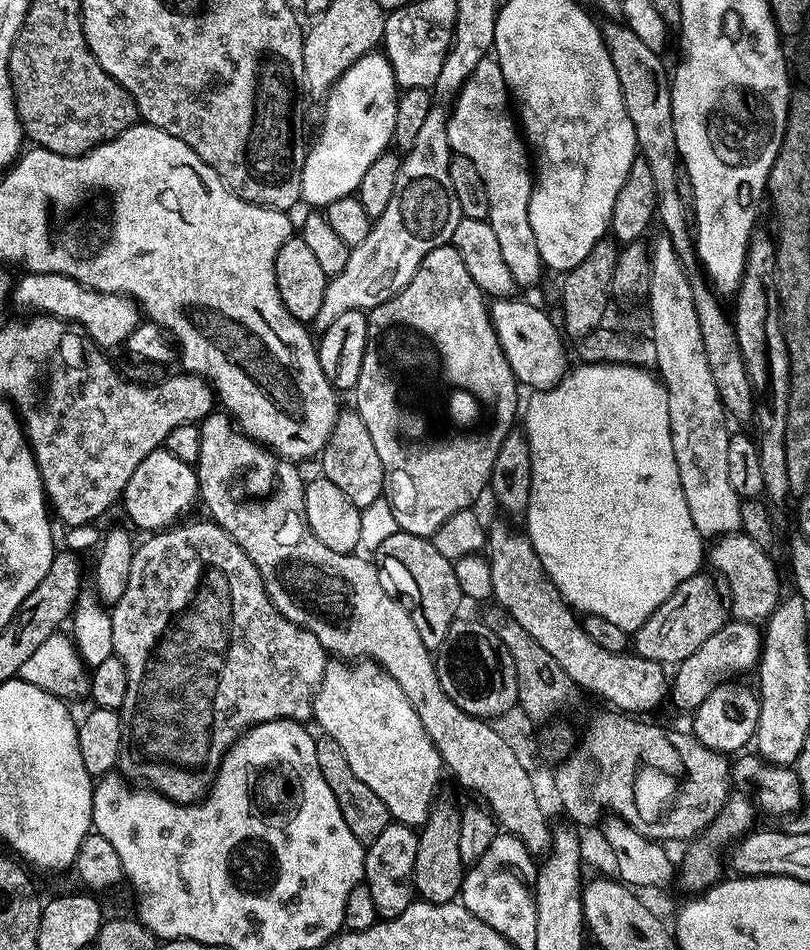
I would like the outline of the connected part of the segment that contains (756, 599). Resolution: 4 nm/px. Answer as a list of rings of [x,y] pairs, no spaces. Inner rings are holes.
[[[731,534],[719,537],[707,549],[706,564],[720,575],[722,583],[728,587],[726,604],[731,615],[737,621],[744,621],[755,625],[757,622],[767,621],[772,611],[782,599],[780,592],[780,576],[772,565],[772,560],[767,556],[761,545],[755,544],[743,534]]]

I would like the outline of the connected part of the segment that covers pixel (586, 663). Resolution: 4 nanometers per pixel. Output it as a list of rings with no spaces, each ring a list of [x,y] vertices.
[[[496,524],[487,529],[486,548],[492,551],[487,553],[486,559],[490,566],[494,600],[508,611],[507,615],[531,640],[542,646],[542,650],[546,650],[546,654],[566,670],[577,689],[585,688],[590,695],[613,704],[616,707],[613,709],[624,714],[652,712],[663,700],[665,702],[670,692],[669,677],[664,677],[665,665],[635,654],[604,650],[596,645],[591,635],[580,629],[577,613],[557,592],[556,585],[545,577],[544,567],[527,535],[520,533],[519,536]]]

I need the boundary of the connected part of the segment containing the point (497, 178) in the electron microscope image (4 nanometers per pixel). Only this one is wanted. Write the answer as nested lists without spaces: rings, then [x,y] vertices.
[[[485,58],[478,62],[470,78],[451,101],[450,107],[452,112],[450,108],[446,116],[448,147],[455,155],[470,158],[470,162],[474,162],[474,170],[478,170],[482,178],[484,193],[488,199],[487,224],[497,235],[502,258],[505,259],[515,283],[520,286],[534,284],[540,278],[542,265],[528,213],[534,183],[530,148],[514,119],[508,83],[505,82],[500,64],[495,58]]]

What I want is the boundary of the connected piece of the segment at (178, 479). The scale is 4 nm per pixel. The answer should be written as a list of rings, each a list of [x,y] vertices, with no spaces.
[[[161,446],[155,448],[150,454],[146,454],[146,458],[142,458],[142,462],[138,462],[138,468],[130,474],[130,480],[126,482],[124,487],[124,495],[122,497],[122,505],[124,504],[124,512],[137,524],[140,528],[145,528],[148,534],[158,533],[161,530],[173,527],[181,518],[192,508],[192,503],[198,500],[198,487],[196,482],[196,469],[191,464],[182,462],[174,454],[170,454],[167,448]]]

